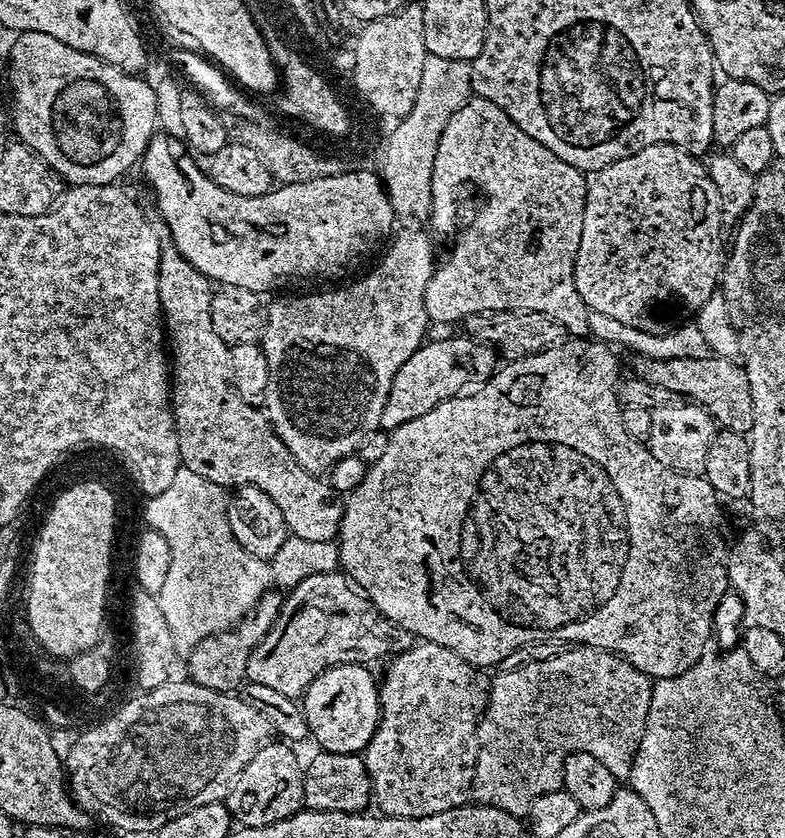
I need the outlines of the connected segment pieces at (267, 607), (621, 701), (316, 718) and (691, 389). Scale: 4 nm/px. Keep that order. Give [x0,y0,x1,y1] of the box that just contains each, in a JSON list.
[[186,590,280,693],[476,646,654,817],[302,664,380,754],[632,354,756,434]]

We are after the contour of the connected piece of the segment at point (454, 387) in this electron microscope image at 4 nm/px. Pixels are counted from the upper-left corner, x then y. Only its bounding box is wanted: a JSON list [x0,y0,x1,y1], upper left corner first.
[384,336,498,428]

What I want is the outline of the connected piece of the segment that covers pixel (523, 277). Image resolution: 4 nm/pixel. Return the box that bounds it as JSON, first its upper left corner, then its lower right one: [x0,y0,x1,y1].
[424,95,590,338]

